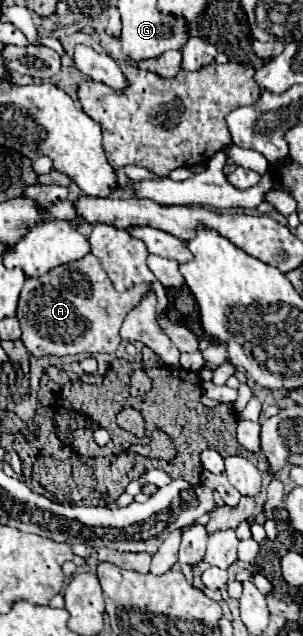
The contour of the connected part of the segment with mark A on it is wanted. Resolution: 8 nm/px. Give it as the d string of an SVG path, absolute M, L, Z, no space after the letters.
M88 254L84 260L64 264L44 276L26 280L16 314L22 328L22 342L34 358L60 358L78 352L116 352L120 344L118 330L126 314L138 306L148 292L152 292L152 284L136 284L126 292L118 292L96 256Z

